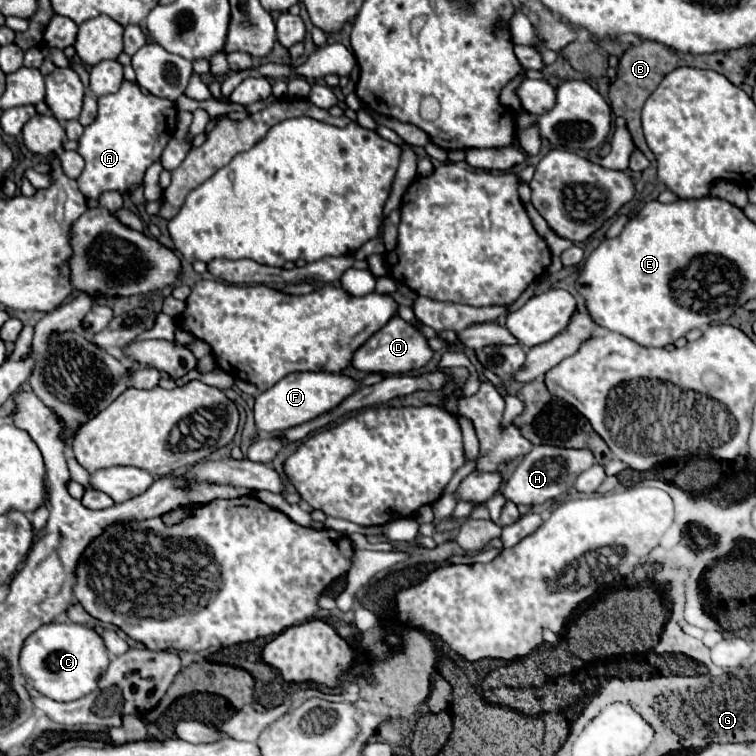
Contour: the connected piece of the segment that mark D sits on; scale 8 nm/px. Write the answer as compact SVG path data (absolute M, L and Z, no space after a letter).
M395 315L383 329L379 329L363 347L357 349L353 357L353 367L365 373L385 373L385 375L405 375L409 371L421 369L433 357L433 349L429 347L429 339L423 335L421 327L403 321Z

